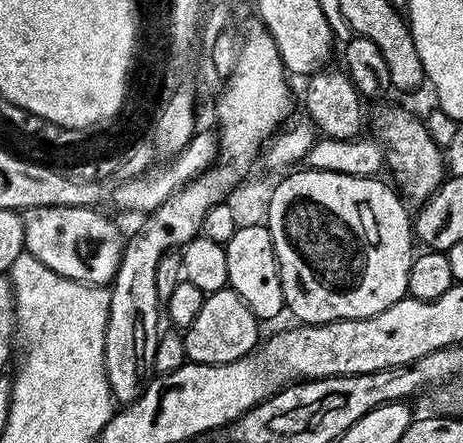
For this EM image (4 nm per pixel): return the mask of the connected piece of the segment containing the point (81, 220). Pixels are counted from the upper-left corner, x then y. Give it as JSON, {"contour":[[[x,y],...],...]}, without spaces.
{"contour":[[[35,207],[23,215],[23,230],[25,232],[25,251],[35,256],[47,269],[59,273],[63,277],[73,279],[77,283],[90,285],[112,284],[113,276],[117,274],[117,266],[123,250],[123,235],[117,232],[117,227],[105,215],[100,215],[93,207]]]}

